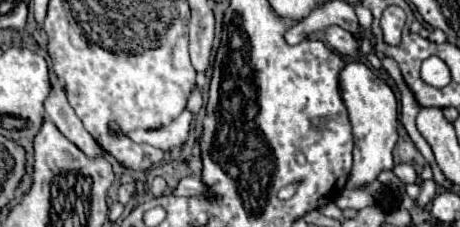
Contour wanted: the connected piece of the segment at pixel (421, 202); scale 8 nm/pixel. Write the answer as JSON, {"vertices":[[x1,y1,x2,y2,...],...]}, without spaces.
{"vertices":[[426,181,426,183,422,185,422,191,420,191,418,199,416,199,416,205,422,207,422,209,426,209,428,203,434,199,434,195,436,195,436,183,434,183,434,181]]}

